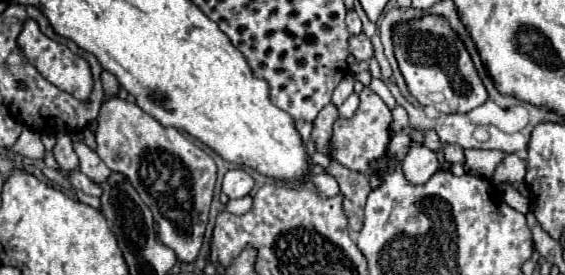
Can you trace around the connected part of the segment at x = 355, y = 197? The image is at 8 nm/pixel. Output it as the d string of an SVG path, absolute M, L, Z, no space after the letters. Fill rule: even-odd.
M331 162L325 172L333 176L339 182L341 192L345 194L345 214L349 218L349 228L351 230L361 230L363 228L363 208L365 200L371 192L369 176L365 174L355 174L353 170L341 166L339 162Z

